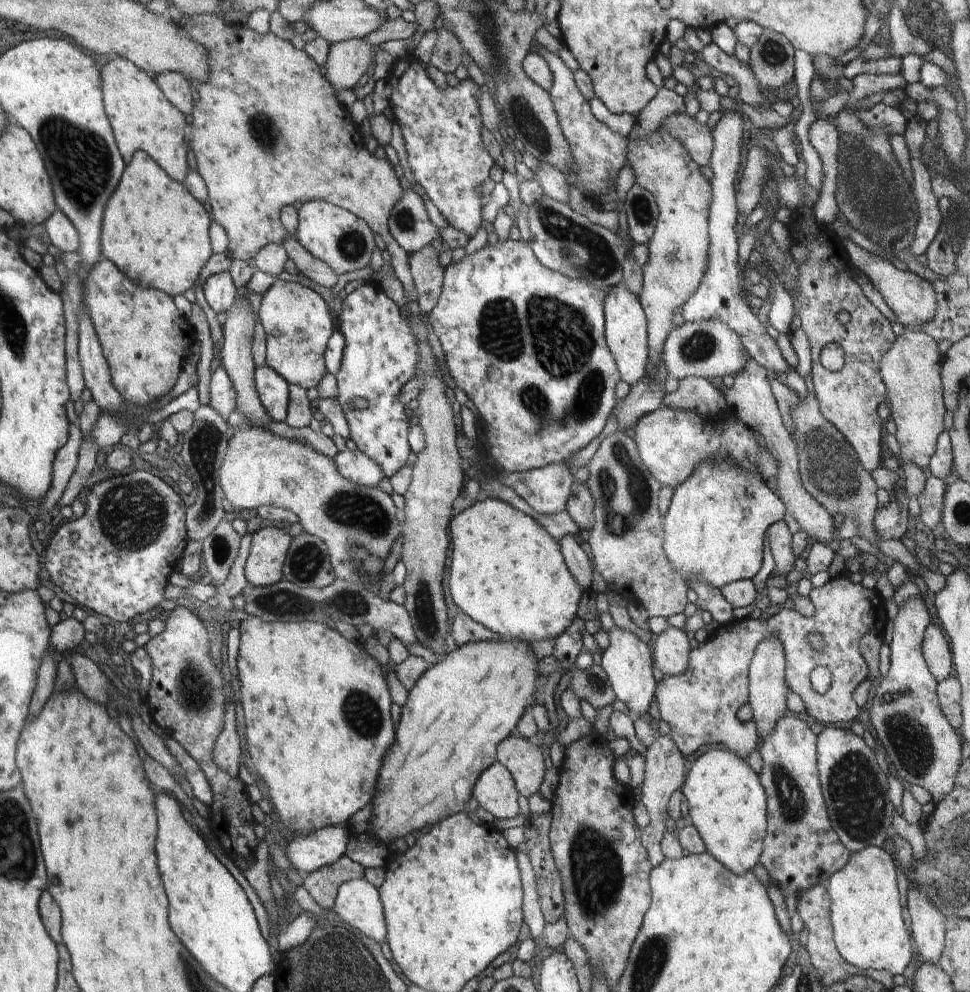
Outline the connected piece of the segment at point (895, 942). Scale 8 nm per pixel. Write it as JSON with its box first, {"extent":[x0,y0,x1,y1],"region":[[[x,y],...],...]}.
{"extent":[828,847,914,975],"region":[[[867,847],[852,853],[848,864],[828,880],[830,922],[838,953],[848,964],[865,970],[902,975],[914,955],[914,946],[904,924],[896,868],[884,848]]]}

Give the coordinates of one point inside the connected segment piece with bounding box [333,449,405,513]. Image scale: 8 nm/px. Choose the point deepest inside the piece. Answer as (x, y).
(355, 466)

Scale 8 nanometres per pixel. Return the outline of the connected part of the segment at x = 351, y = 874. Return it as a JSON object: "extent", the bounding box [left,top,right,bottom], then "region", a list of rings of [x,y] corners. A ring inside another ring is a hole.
{"extent":[303,856,364,910],"region":[[[340,856],[334,864],[310,872],[303,886],[322,908],[333,910],[338,888],[354,879],[364,879],[364,867],[348,856]]]}

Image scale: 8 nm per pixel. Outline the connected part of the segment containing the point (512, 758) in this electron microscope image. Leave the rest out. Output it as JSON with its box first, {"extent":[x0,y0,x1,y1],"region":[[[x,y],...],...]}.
{"extent":[497,733,546,799],"region":[[[517,733],[498,744],[497,762],[510,772],[518,793],[527,799],[542,786],[546,772],[544,752],[543,747]]]}

